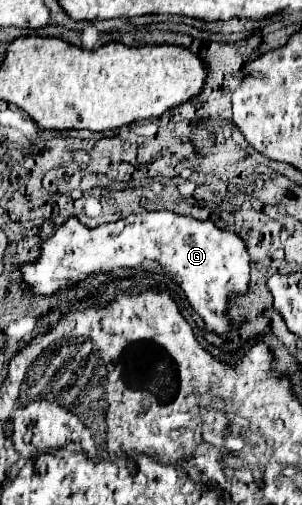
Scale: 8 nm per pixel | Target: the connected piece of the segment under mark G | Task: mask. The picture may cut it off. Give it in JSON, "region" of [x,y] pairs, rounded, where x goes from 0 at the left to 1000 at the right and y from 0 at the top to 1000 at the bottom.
{"region":[[[480,418],[460,426],[427,426],[414,434],[295,453],[255,430],[228,430],[202,450],[175,453],[175,461],[136,477],[129,513],[63,525],[63,537],[70,537],[70,564],[109,568],[116,584],[169,588],[255,568],[268,556],[321,541],[368,541],[381,533],[467,533],[467,537],[507,541],[520,529],[533,529],[553,545],[573,545],[579,560],[606,572],[646,620],[659,620],[666,632],[679,636],[685,655],[758,675],[765,667],[758,659],[791,655],[805,648],[798,640],[785,644],[758,632],[752,612],[758,612],[765,584],[805,588],[825,580],[825,537],[831,537],[825,501],[818,501],[811,477],[785,461],[725,453],[699,438],[659,438],[659,434],[606,430],[566,418]]]}

